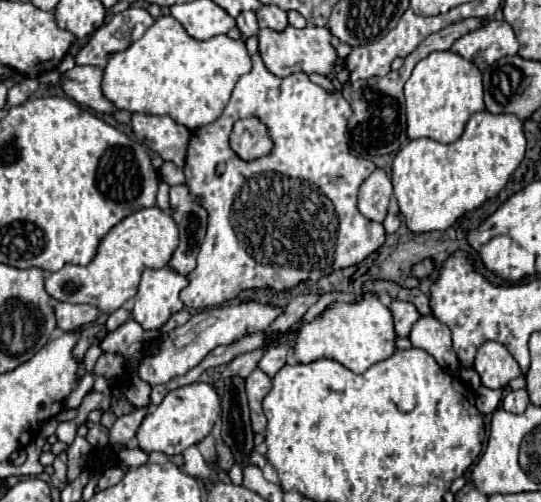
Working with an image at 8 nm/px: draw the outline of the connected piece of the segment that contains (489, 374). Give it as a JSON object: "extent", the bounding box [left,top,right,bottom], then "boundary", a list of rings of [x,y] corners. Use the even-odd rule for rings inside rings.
{"extent":[473,341,521,389],"boundary":[[[487,341],[479,347],[473,369],[479,373],[481,383],[489,389],[503,389],[511,379],[521,375],[513,355],[497,341]]]}

